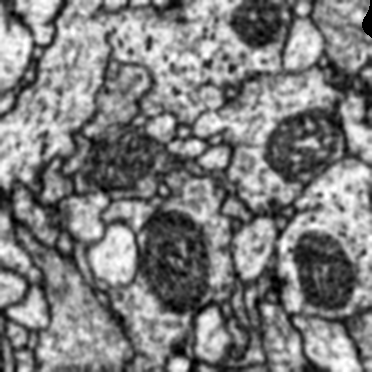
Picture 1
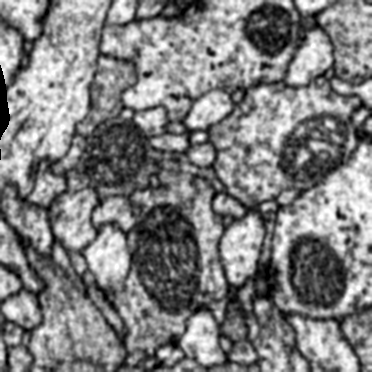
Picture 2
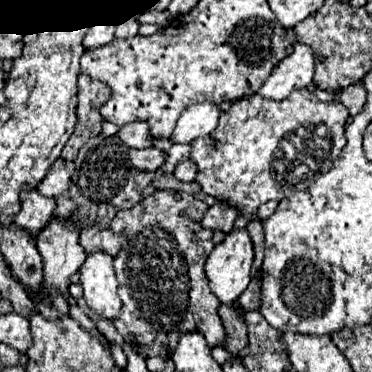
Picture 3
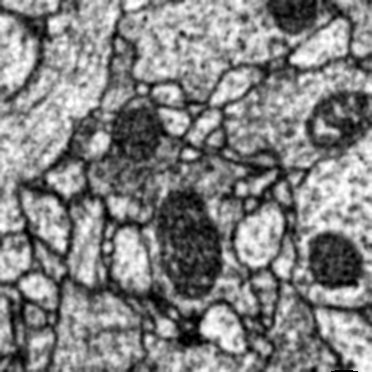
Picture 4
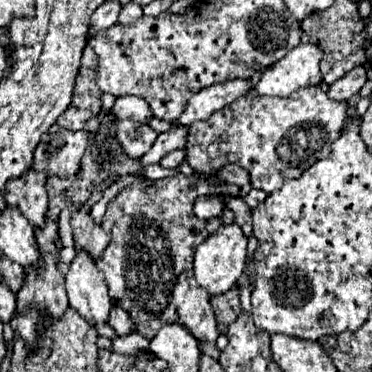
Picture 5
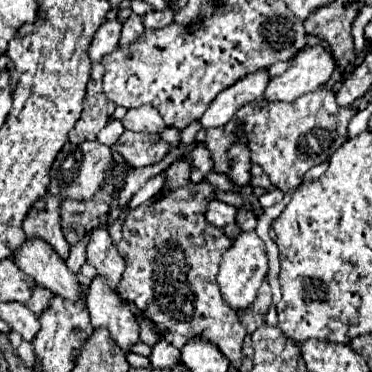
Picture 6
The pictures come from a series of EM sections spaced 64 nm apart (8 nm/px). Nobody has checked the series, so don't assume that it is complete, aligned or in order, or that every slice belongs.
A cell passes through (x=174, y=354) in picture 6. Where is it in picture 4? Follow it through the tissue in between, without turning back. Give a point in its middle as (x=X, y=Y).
(x=167, y=329)

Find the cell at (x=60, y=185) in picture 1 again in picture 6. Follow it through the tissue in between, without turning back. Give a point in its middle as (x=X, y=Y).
(x=44, y=221)

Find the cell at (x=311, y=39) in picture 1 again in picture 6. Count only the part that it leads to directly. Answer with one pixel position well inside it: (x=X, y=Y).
(x=312, y=68)

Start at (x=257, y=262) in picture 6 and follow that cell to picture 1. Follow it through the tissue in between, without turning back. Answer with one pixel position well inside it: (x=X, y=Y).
(x=253, y=245)

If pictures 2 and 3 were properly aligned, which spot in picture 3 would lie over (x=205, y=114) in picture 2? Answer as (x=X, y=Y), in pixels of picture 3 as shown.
(x=189, y=127)

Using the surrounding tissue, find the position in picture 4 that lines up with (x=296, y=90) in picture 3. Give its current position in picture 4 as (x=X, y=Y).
(x=333, y=57)

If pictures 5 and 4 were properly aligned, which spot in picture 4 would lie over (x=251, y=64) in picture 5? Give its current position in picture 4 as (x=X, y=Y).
(x=280, y=44)

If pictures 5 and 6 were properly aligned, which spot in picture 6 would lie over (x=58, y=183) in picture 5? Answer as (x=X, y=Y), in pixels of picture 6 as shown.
(x=76, y=198)

